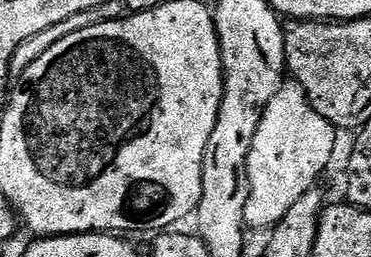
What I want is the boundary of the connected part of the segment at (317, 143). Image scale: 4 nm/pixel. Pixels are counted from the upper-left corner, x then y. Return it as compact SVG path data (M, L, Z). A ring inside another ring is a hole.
M286 80L281 90L267 103L259 131L255 131L255 143L251 143L251 155L247 155L247 175L249 176L249 198L245 208L245 223L250 230L272 230L295 207L298 199L303 199L306 191L318 184L321 172L329 165L333 152L337 149L338 130L319 111L311 107L303 87L296 80Z

